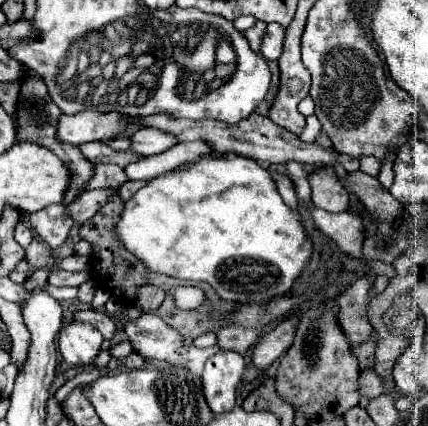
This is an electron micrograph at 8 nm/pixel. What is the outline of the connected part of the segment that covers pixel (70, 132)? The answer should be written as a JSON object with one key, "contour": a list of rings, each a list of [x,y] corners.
{"contour":[[[85,110],[73,116],[61,114],[57,124],[57,140],[71,146],[79,146],[93,140],[105,142],[127,132],[129,124],[123,118],[125,116],[119,112],[101,114],[95,110]]]}

